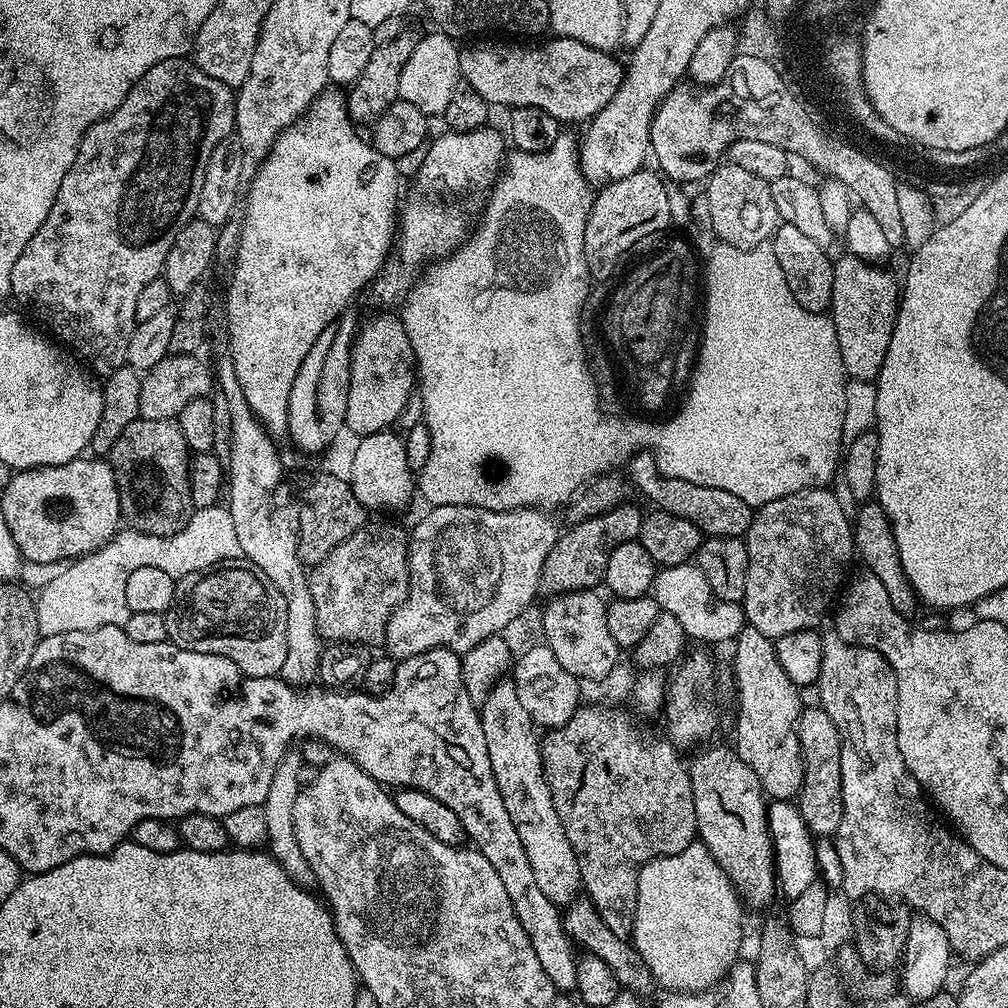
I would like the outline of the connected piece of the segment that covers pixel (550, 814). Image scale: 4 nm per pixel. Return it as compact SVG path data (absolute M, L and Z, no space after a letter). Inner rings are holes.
M506 678L493 685L478 711L498 794L502 794L502 802L506 802L506 814L510 814L518 838L522 838L526 858L530 858L530 866L534 869L534 879L552 904L567 906L577 899L582 888L578 858L574 858L574 846L570 846L570 838L566 838L562 830L558 810L554 810L548 783L544 781L540 740L536 736L538 728L518 702L516 689Z

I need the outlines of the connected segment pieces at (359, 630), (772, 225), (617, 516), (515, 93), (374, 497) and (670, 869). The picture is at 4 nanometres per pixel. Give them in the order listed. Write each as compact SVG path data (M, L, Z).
M365 522L346 542L334 546L322 562L308 572L310 598L314 598L314 614L321 637L328 642L343 642L365 646L383 641L390 614L408 593L408 538L410 532L400 524L372 524Z
M721 163L706 181L708 193L708 219L716 231L716 240L733 244L739 248L753 248L759 244L767 244L772 233L781 223L778 210L774 206L772 186L769 181L758 178L758 174L750 174L750 170L742 170L742 166Z
M625 502L594 518L580 520L568 526L572 528L565 527L546 554L546 562L540 575L541 589L545 593L548 591L548 594L587 592L595 589L604 579L610 554L622 542L637 539L643 521L642 512L639 512L632 502Z
M556 36L552 40L532 42L529 48L523 48L520 42L500 42L504 44L492 44L496 42L476 42L473 48L460 48L460 75L463 80L482 98L486 98L489 105L508 104L509 109L518 106L538 106L538 110L546 110L561 125L580 124L591 121L593 116L599 114L602 106L614 98L618 86L622 86L626 71L623 63L619 64L617 58L611 52L602 52L597 48L586 46L574 38Z
M392 430L361 437L350 462L348 481L355 497L366 510L394 510L402 507L416 492L416 480L410 472L408 452L402 437Z
M699 842L686 846L678 854L659 856L646 862L638 874L636 913L630 943L646 962L653 981L669 993L704 994L729 975L729 968L741 955L740 939L744 936L744 912L741 897L732 887L710 850Z

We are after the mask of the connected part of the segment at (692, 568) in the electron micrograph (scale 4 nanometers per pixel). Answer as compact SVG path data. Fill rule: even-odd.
M695 562L660 568L657 571L650 593L658 602L661 612L674 614L689 641L702 640L706 644L724 644L735 641L736 636L746 626L744 609L734 602L722 602L710 590L706 574L702 574Z

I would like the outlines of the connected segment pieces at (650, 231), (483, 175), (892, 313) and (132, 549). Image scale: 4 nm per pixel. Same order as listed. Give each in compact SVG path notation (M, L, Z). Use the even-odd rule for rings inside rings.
M641 170L630 174L630 178L613 180L595 193L584 231L584 257L589 277L593 281L610 279L616 263L639 240L662 231L671 222L672 200L668 197L669 185L655 171L648 171Z
M485 126L469 132L448 130L443 133L445 136L438 137L436 141L433 139L427 145L423 153L424 161L416 172L420 197L405 204L403 201L398 216L398 252L400 248L402 275L415 277L429 262L439 262L445 256L451 256L468 239L470 224L468 228L463 214L454 205L447 204L443 196L460 196L475 184L491 186L496 183L506 163L506 136L501 129L499 132L492 127Z
M851 254L836 256L832 262L834 270L834 290L830 315L834 322L834 330L838 334L838 350L842 354L845 373L856 380L875 381L882 370L882 362L886 362L886 350L890 350L890 338L896 329L896 313L900 311L901 289L898 280L891 276L880 264L871 264Z
M226 506L195 509L185 519L180 531L171 532L169 536L121 530L90 555L71 561L60 578L50 581L39 591L35 605L40 633L45 637L73 630L123 626L129 614L126 578L142 566L158 566L158 570L166 570L166 574L179 578L203 574L216 564L238 560L243 555L238 534L234 531L234 518Z

